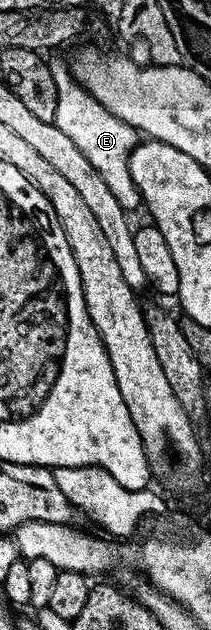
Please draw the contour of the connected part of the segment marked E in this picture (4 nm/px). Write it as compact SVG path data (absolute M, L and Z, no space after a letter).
M52 59L50 66L53 82L57 82L57 114L54 124L61 130L61 134L72 140L77 150L81 150L81 154L85 154L85 158L89 158L89 162L93 162L97 174L105 178L109 190L113 190L123 209L132 210L131 208L140 207L139 192L135 189L127 165L131 151L137 143L135 129L121 122L121 118L109 114L109 110L105 110L105 106L101 106L97 98L90 96L80 86L66 63L62 64L61 61Z

